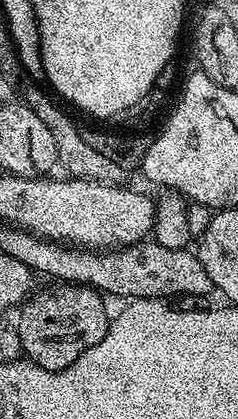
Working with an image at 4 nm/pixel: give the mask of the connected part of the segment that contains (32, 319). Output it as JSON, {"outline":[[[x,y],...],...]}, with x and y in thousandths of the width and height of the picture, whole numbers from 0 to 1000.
{"outline":[[[231,675],[218,690],[134,697],[76,740],[71,773],[97,842],[193,881],[265,881],[391,819],[424,819],[458,773],[437,702],[378,680]]]}

